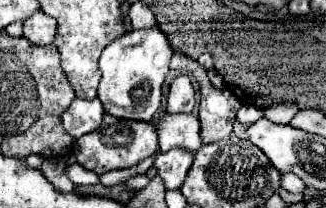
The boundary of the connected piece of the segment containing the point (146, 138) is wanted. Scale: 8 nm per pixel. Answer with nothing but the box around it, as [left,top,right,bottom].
[75,114,159,174]

